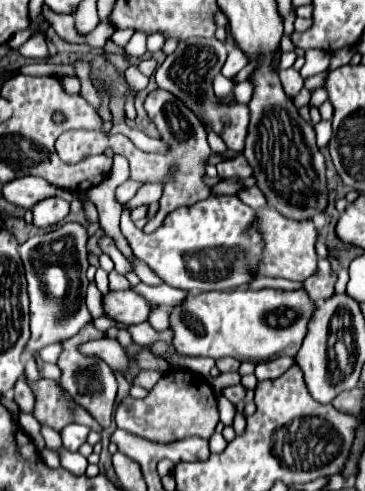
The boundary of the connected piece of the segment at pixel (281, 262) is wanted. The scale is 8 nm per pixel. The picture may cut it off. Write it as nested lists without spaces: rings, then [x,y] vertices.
[[[264,207],[264,209],[258,209],[256,229],[262,233],[262,239],[264,239],[264,255],[262,255],[258,275],[304,281],[316,271],[318,255],[314,251],[314,243],[316,243],[318,231],[312,221],[290,221],[288,217],[282,217],[278,211]]]

